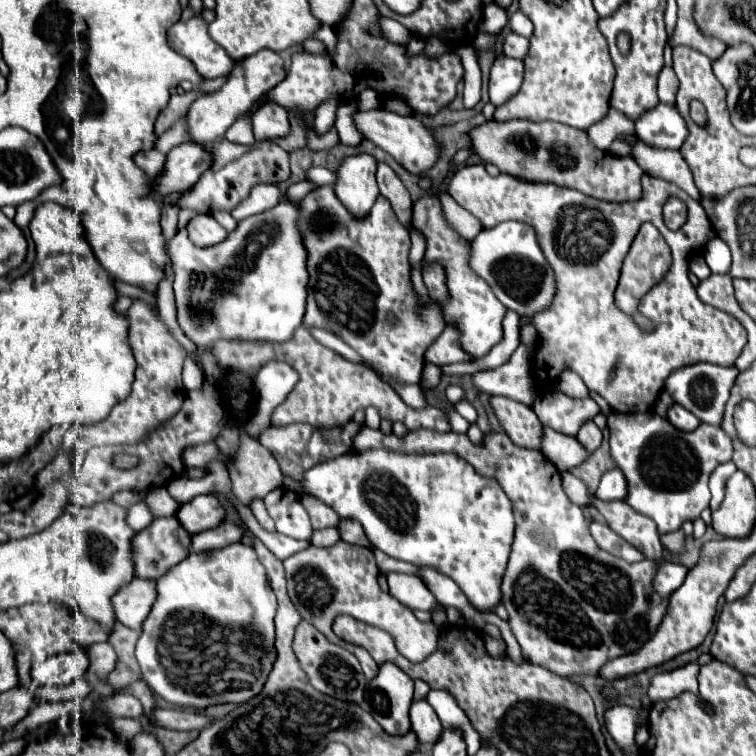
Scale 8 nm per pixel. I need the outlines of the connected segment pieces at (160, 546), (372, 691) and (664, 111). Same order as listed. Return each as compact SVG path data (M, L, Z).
M175 516L157 518L135 536L135 576L157 580L179 564L191 548L191 534Z
M385 662L379 666L379 672L373 680L367 682L367 692L363 700L363 708L371 712L371 716L381 724L387 734L403 736L405 728L411 728L409 722L409 706L413 700L413 680L395 664Z
M657 104L635 120L637 138L657 148L679 150L689 136L687 122L673 104Z

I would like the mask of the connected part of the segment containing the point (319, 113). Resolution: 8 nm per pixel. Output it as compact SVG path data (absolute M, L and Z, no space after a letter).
M330 98L315 110L314 128L318 134L324 134L334 125L339 103L337 100L337 98Z

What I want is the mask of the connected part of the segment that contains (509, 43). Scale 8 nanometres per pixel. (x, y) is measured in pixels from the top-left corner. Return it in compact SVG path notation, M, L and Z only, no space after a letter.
M509 34L505 38L503 50L505 50L505 56L509 56L509 58L525 58L527 50L529 50L529 40L519 34Z

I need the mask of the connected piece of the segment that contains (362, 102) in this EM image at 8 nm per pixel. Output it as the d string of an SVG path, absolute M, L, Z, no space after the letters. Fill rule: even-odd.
M367 88L357 98L357 110L371 110L371 108L377 108L377 106L381 106L381 100L379 100L379 96L371 88Z

